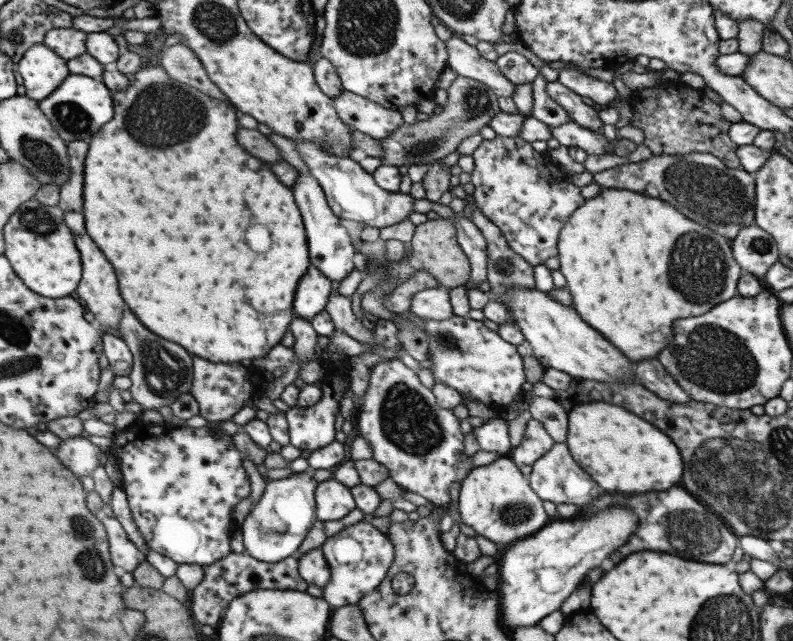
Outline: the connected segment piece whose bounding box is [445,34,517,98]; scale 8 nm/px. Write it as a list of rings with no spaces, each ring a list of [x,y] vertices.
[[[452,35],[445,47],[448,51],[447,66],[456,74],[487,84],[499,97],[512,98],[517,91],[517,84],[510,82],[494,61],[482,57],[478,49],[466,43],[461,36]]]

